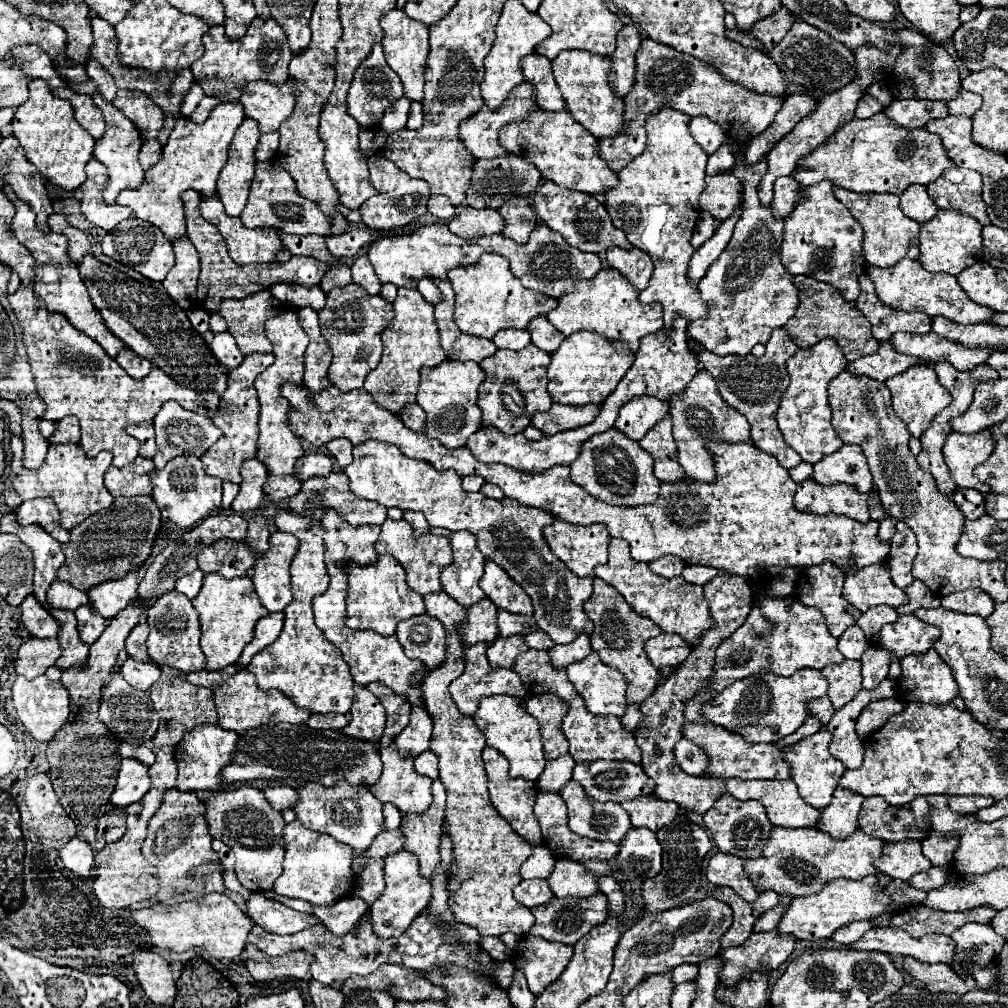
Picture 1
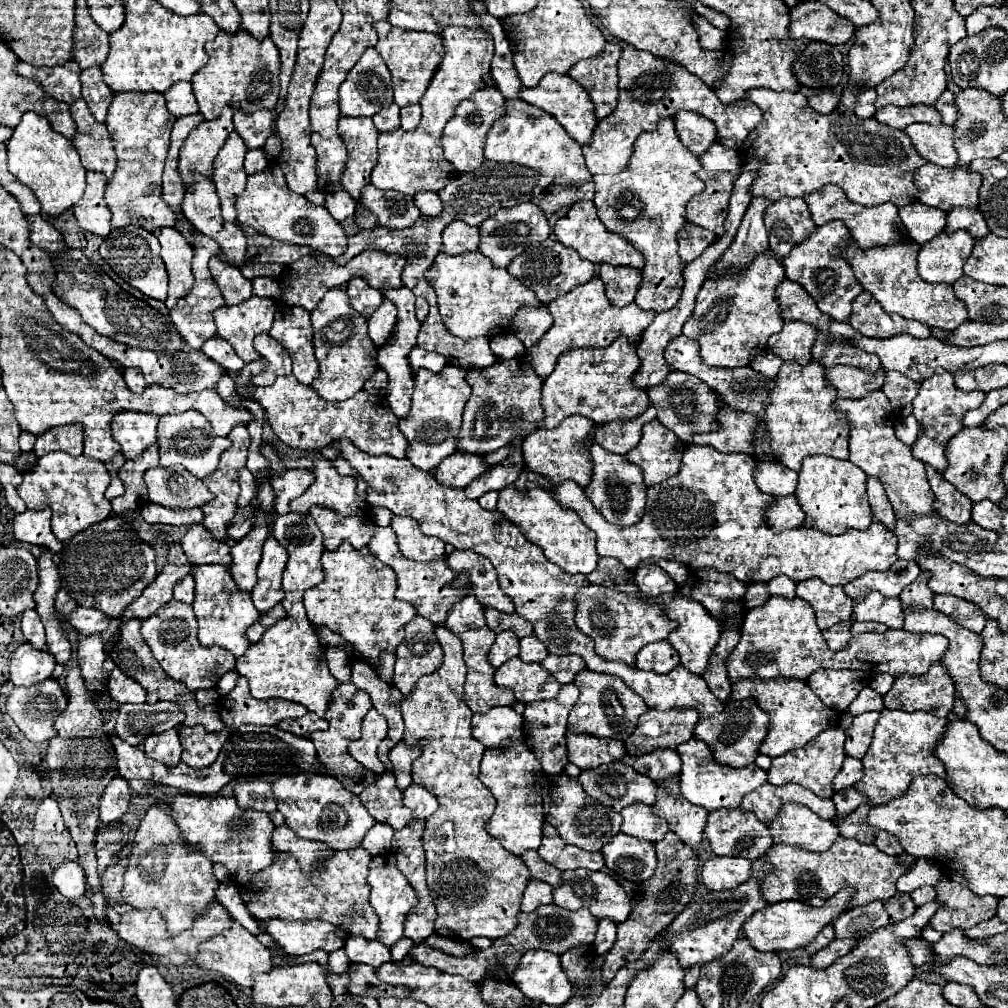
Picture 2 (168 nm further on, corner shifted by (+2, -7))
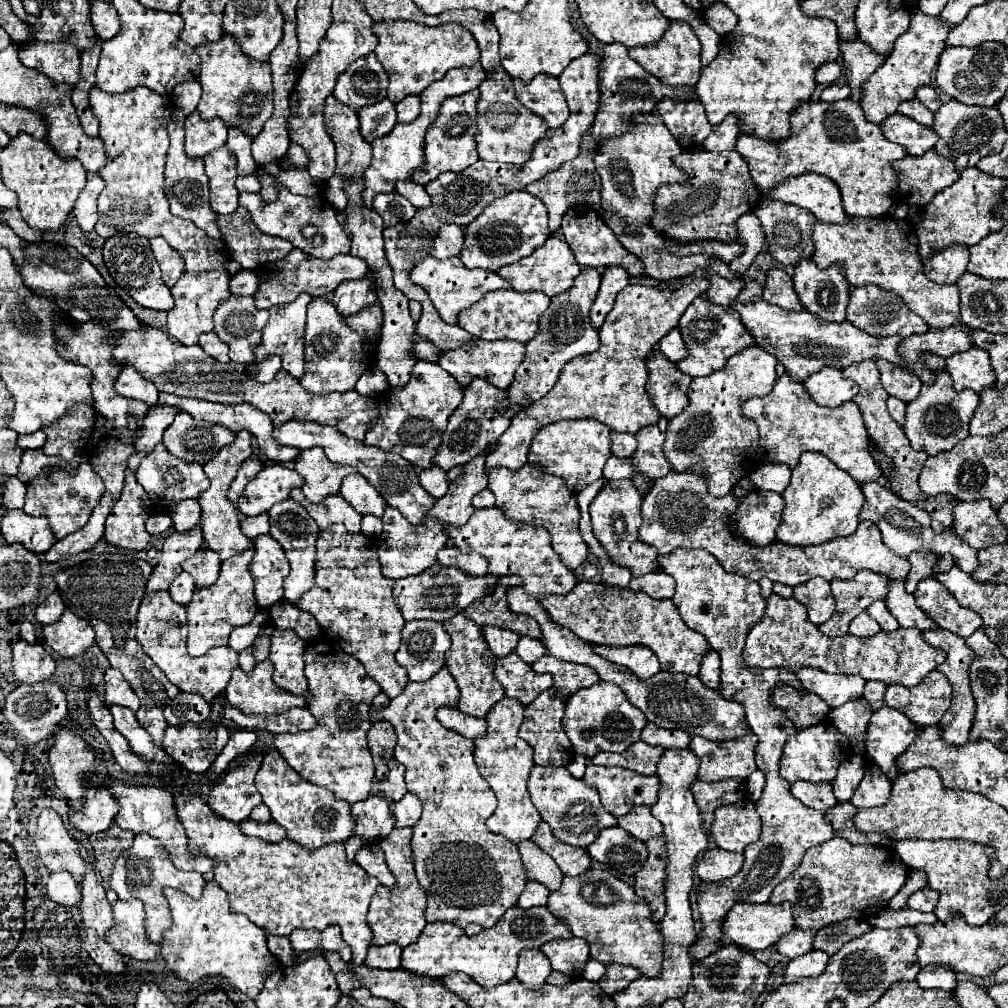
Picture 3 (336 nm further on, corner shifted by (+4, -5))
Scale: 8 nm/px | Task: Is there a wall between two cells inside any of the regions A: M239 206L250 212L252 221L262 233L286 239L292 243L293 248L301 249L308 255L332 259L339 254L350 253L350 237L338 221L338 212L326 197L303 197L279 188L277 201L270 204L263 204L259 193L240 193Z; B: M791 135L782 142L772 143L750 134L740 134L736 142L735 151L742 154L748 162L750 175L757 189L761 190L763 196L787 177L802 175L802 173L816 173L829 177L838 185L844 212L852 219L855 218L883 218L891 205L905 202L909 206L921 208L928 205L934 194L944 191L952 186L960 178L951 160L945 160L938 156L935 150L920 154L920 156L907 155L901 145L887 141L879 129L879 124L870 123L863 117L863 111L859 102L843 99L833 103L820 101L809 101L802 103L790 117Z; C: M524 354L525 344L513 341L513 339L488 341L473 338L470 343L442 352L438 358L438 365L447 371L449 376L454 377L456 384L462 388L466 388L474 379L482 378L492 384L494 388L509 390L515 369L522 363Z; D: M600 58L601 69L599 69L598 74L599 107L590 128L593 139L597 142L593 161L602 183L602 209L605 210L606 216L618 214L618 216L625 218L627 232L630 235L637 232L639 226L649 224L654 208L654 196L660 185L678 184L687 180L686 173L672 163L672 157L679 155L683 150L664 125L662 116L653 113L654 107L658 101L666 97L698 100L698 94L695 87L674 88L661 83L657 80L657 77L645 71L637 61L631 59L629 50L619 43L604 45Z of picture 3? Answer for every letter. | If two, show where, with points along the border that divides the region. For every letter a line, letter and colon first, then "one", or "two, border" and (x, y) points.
A: one
B: two, border (906, 153), (890, 165), (897, 178), (897, 196), (900, 200)
C: one
D: two, border (652, 113), (639, 112), (631, 120), (630, 128), (613, 136), (602, 137), (597, 142)

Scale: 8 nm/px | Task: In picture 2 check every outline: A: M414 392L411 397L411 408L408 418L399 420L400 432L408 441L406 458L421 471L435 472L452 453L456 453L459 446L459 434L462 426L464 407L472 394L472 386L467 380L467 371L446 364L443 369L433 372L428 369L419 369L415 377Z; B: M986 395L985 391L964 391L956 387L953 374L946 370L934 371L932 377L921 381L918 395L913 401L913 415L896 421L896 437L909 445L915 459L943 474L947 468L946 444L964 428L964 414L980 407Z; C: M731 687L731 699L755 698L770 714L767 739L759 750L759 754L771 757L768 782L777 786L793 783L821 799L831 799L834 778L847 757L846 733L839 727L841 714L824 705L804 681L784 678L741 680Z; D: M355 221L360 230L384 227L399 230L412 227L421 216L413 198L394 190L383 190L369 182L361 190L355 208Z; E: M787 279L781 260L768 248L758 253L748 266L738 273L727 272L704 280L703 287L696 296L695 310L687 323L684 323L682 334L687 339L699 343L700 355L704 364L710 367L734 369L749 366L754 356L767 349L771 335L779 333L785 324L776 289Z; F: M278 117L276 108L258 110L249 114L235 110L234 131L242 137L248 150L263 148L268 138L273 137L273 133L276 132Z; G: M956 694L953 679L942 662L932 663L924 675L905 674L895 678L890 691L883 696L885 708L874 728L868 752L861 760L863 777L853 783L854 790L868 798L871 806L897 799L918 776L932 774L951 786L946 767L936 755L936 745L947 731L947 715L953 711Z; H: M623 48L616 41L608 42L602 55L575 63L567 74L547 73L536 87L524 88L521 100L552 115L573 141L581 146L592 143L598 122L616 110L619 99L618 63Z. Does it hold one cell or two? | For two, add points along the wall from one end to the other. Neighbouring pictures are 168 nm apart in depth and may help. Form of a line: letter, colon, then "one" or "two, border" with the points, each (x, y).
A: one
B: two, border (913, 413), (913, 417), (918, 425), (918, 432), (917, 439), (911, 447)
C: two, border (838, 726), (827, 728), (802, 746), (788, 749), (783, 754), (771, 758)
D: two, border (356, 215), (361, 211), (367, 211), (376, 218), (378, 224)
E: one
F: one
G: two, border (884, 708), (899, 708), (909, 711), (928, 710), (938, 716), (946, 717)
H: two, border (566, 74), (570, 74), (589, 92), (595, 108), (595, 115), (599, 119)

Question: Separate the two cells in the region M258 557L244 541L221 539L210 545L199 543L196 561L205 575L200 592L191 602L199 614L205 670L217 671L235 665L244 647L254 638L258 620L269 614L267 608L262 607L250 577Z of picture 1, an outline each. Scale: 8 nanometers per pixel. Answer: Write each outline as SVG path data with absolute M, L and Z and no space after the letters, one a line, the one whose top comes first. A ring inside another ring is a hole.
M221 539L210 545L199 543L196 561L202 573L217 572L231 579L250 575L258 557L244 541Z
M217 572L205 574L202 588L191 602L199 614L200 647L206 658L205 670L210 671L235 665L244 647L254 638L258 620L269 614L260 603L250 575L226 579Z

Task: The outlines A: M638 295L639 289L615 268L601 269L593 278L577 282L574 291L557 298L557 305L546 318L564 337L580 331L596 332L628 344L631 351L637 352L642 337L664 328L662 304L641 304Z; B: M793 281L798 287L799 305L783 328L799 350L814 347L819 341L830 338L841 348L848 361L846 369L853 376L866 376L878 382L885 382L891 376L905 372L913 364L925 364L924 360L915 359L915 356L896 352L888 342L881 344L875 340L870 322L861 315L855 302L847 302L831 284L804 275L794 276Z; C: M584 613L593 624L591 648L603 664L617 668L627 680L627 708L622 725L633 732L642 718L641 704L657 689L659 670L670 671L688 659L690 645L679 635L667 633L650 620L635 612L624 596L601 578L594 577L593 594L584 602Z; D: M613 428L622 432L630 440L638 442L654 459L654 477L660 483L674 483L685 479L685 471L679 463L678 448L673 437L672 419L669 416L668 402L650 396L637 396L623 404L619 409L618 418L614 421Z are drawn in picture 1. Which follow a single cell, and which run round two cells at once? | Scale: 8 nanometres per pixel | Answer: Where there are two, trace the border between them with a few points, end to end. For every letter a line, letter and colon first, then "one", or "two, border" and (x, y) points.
A: one
B: two, border (880, 343), (873, 353), (848, 361)
C: two, border (662, 630), (659, 634), (650, 637), (643, 646), (647, 659), (658, 671)
D: two, border (668, 415), (666, 414), (662, 417), (637, 441)

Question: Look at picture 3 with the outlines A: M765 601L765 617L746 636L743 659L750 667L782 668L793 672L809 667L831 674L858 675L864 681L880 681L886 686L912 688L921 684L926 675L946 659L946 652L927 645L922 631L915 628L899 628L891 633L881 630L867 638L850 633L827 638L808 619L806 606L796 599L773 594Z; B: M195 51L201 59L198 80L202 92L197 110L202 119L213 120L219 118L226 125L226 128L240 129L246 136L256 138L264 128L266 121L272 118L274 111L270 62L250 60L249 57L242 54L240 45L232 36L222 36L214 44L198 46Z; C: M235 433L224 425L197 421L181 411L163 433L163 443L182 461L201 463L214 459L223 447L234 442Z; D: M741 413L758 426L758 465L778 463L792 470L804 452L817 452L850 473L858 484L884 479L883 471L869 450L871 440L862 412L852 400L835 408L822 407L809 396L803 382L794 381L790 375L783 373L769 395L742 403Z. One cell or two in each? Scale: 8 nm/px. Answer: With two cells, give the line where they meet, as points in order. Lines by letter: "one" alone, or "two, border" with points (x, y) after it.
A: one
B: one
C: one
D: one

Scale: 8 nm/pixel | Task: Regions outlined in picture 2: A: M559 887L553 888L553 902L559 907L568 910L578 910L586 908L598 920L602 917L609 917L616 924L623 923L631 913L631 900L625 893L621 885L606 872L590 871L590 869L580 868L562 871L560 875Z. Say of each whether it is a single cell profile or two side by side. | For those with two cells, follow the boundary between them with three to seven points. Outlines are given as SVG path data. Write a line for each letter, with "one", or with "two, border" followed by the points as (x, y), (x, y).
A: one

